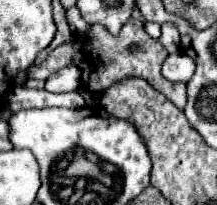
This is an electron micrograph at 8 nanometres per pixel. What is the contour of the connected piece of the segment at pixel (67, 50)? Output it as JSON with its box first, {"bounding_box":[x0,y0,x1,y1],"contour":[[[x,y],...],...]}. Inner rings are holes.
{"bounding_box":[27,19,187,109],"contour":[[[129,19],[121,31],[117,35],[111,35],[103,25],[91,25],[93,37],[77,37],[71,43],[65,43],[57,49],[53,49],[49,53],[49,57],[39,63],[39,65],[31,65],[27,69],[27,75],[31,79],[47,79],[51,73],[59,71],[65,65],[77,65],[81,70],[81,86],[89,89],[91,93],[103,93],[105,89],[109,89],[113,83],[125,79],[125,77],[141,77],[145,79],[153,89],[157,89],[159,93],[163,93],[177,109],[183,109],[187,103],[187,95],[185,95],[185,85],[183,83],[169,83],[165,81],[165,77],[161,75],[161,63],[165,61],[165,47],[157,41],[153,41],[145,29],[143,29],[143,21],[137,19]],[[129,45],[139,45],[139,49],[135,53],[129,53]]]}

